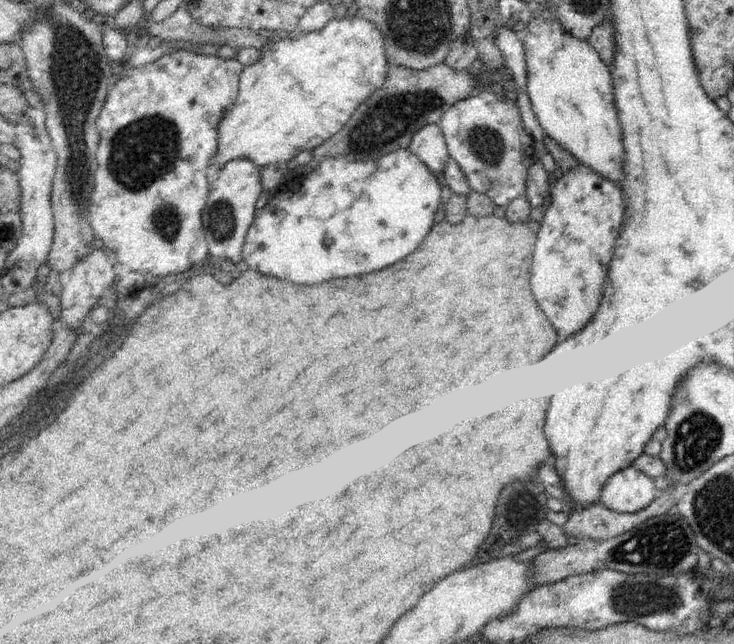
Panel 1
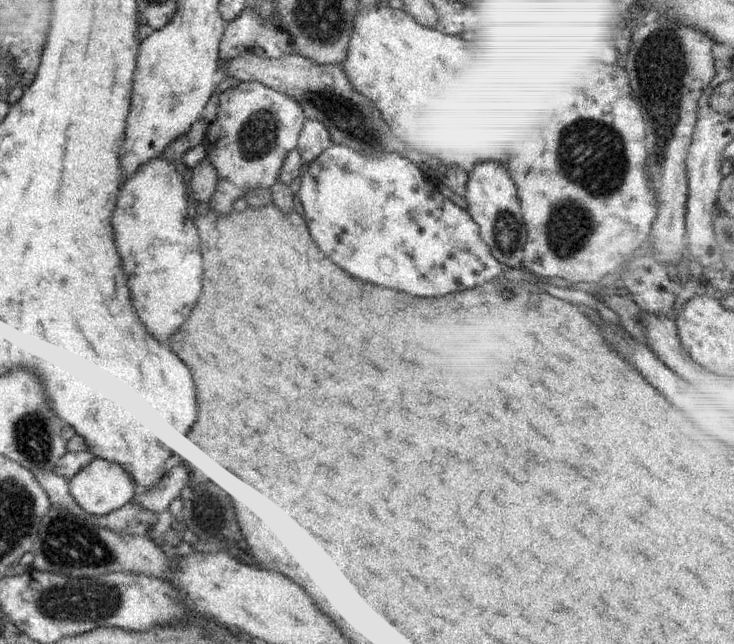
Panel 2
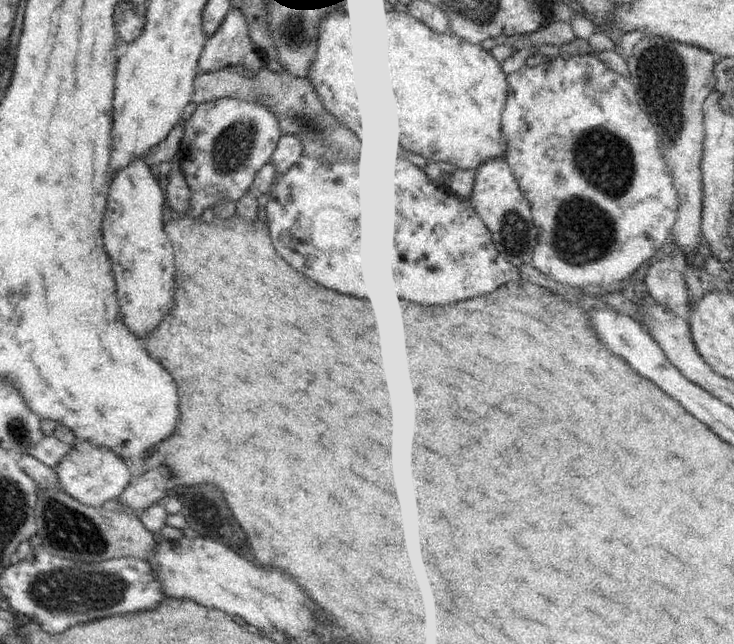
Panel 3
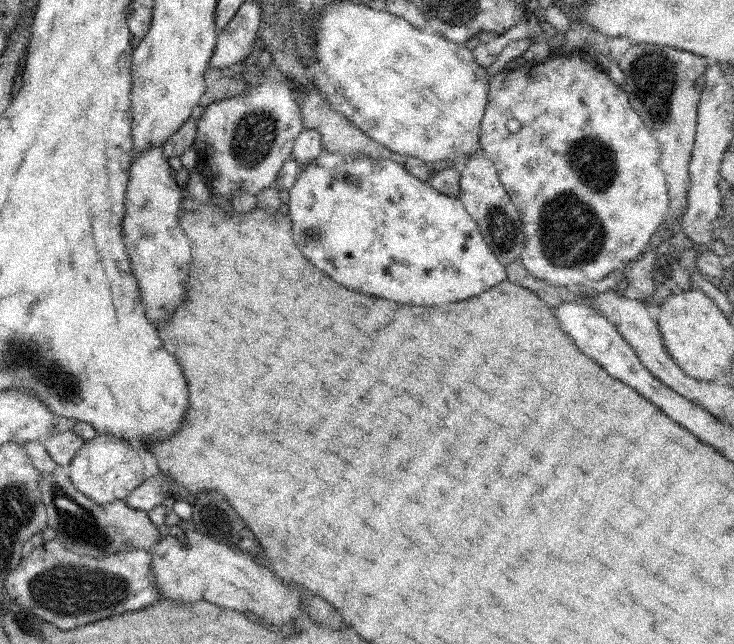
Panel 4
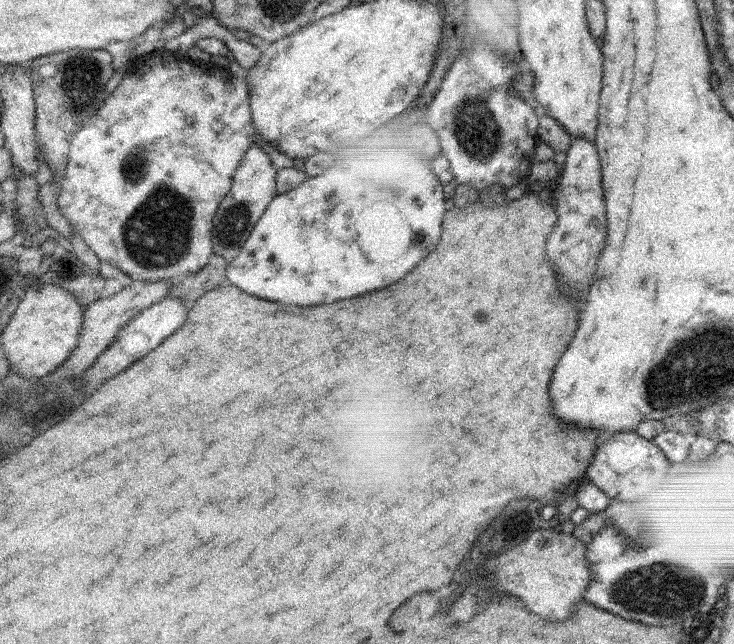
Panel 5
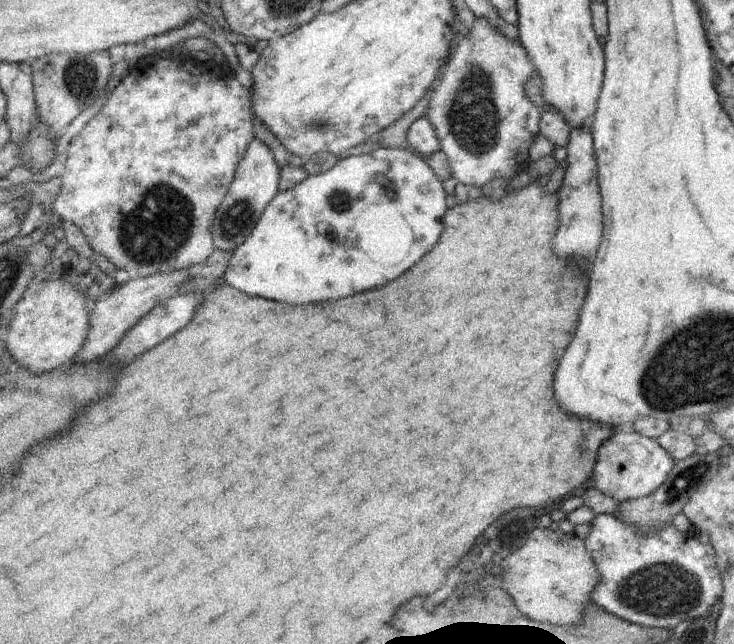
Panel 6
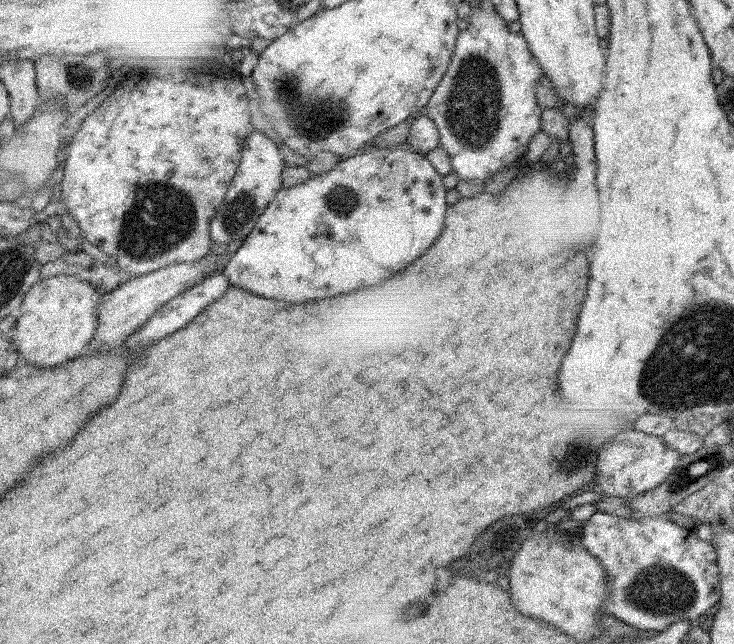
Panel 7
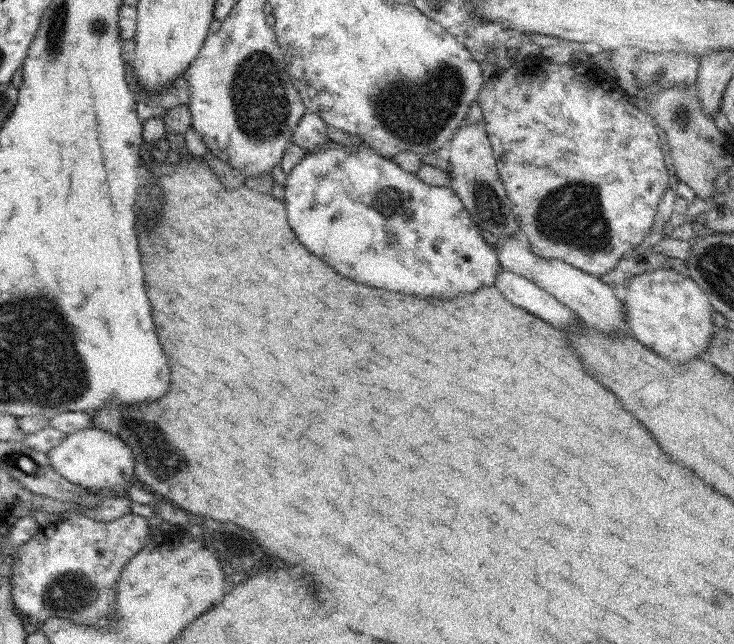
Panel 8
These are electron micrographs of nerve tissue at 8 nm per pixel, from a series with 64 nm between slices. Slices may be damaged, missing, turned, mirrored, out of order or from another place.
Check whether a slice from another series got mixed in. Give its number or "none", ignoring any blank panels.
none

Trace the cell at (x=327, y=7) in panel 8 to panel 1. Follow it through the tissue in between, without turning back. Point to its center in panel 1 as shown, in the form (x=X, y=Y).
(x=303, y=91)

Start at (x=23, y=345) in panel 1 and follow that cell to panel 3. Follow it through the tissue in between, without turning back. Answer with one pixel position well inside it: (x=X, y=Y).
(x=733, y=345)

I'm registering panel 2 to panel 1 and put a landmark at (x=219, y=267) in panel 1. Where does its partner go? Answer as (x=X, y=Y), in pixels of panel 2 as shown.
(x=510, y=279)

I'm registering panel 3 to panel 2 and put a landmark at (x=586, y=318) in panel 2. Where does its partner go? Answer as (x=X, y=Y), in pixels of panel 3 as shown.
(x=601, y=326)

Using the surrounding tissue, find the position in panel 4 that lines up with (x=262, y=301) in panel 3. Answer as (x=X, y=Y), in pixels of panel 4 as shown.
(x=279, y=299)

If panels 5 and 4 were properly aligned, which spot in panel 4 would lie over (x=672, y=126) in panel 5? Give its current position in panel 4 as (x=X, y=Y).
(x=61, y=126)

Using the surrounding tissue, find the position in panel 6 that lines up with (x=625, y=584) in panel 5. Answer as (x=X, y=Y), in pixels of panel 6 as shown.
(x=625, y=584)

